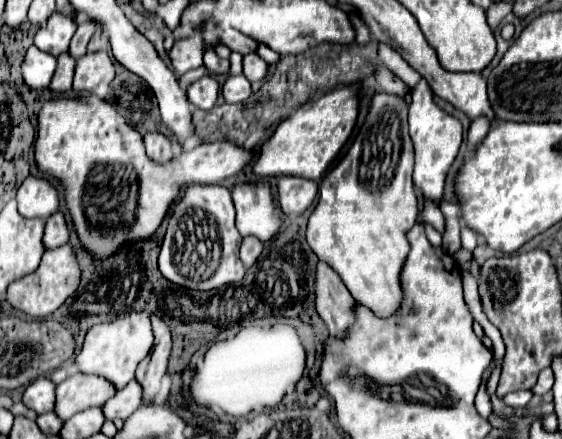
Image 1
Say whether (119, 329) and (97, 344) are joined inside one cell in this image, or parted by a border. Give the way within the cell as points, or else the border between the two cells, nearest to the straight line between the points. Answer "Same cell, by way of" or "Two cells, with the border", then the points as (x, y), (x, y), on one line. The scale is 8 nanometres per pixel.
Same cell, by way of (108, 335)

